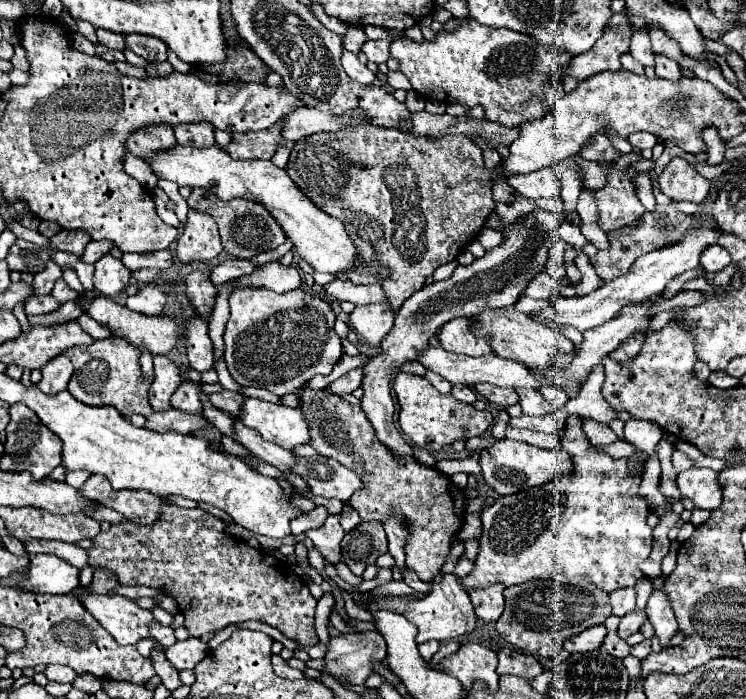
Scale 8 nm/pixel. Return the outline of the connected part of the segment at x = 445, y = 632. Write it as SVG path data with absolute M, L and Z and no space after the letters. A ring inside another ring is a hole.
M444 574L440 584L434 584L432 592L426 594L420 600L410 600L410 598L376 598L374 602L370 602L370 606L366 606L368 610L374 606L376 608L390 608L392 612L398 612L402 616L406 616L412 624L418 626L418 636L416 642L428 642L428 640L454 640L458 636L470 634L476 628L478 616L474 616L474 606L470 602L468 592L464 590L464 586L460 584L460 578L454 574Z

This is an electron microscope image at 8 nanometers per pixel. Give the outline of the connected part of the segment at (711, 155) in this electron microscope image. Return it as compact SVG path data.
M706 126L704 130L702 130L702 140L704 140L704 144L706 144L706 154L708 154L708 164L720 164L722 160L724 160L724 150L726 150L726 146L722 144L722 140L720 140L720 136L718 136L718 130L712 126Z

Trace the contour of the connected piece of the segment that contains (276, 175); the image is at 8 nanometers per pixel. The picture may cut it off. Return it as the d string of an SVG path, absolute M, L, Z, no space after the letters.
M178 146L170 152L158 152L148 156L146 162L152 166L156 176L176 182L178 186L200 186L216 194L220 200L244 198L262 204L280 224L286 238L294 244L294 250L306 260L316 272L342 272L356 264L356 250L340 220L326 216L320 208L310 204L306 196L296 188L290 176L274 166L270 160L234 160L218 146L212 148L186 148Z

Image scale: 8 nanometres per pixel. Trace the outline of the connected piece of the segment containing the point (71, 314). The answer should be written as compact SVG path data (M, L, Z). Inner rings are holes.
M66 302L50 314L30 316L28 320L30 320L32 326L54 326L54 324L68 324L68 322L76 320L80 314L82 314L82 310L76 306L76 302Z

